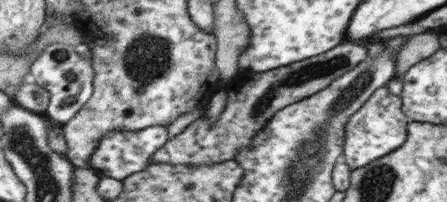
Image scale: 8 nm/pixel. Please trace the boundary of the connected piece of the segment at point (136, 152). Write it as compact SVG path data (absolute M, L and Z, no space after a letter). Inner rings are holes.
M155 125L141 131L121 130L109 132L103 145L93 159L93 169L101 176L127 180L134 174L144 172L152 164L153 157L168 145L169 125Z

